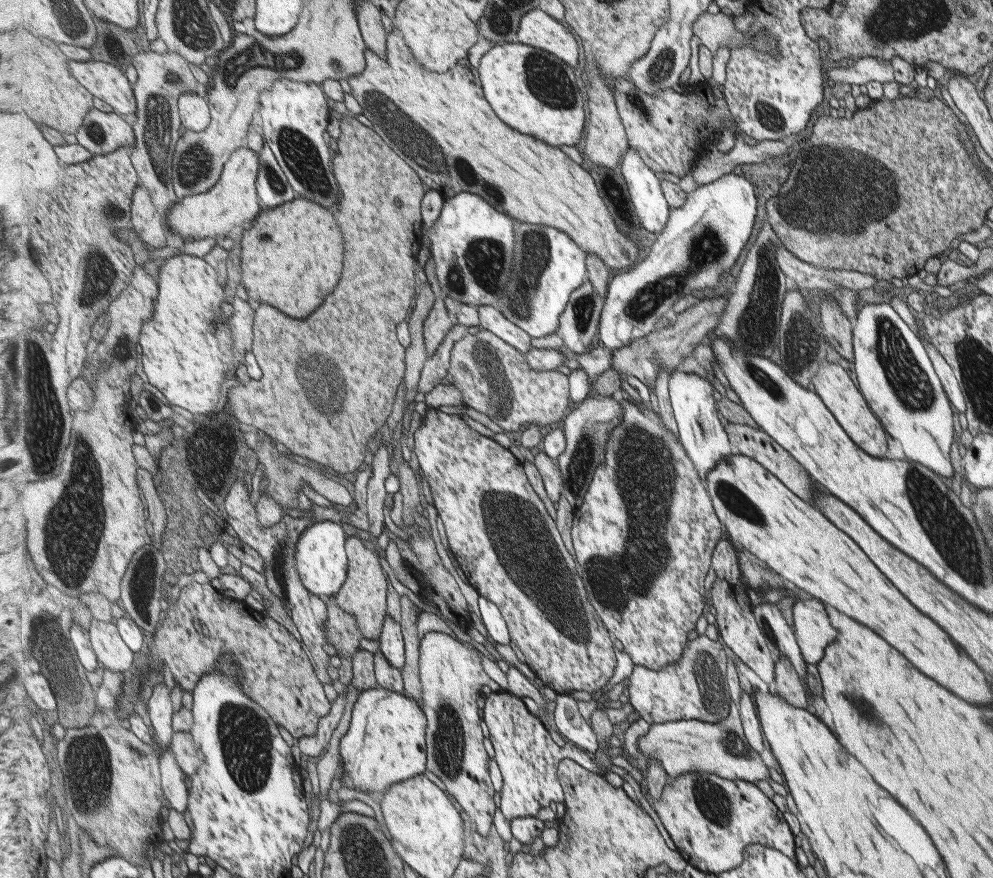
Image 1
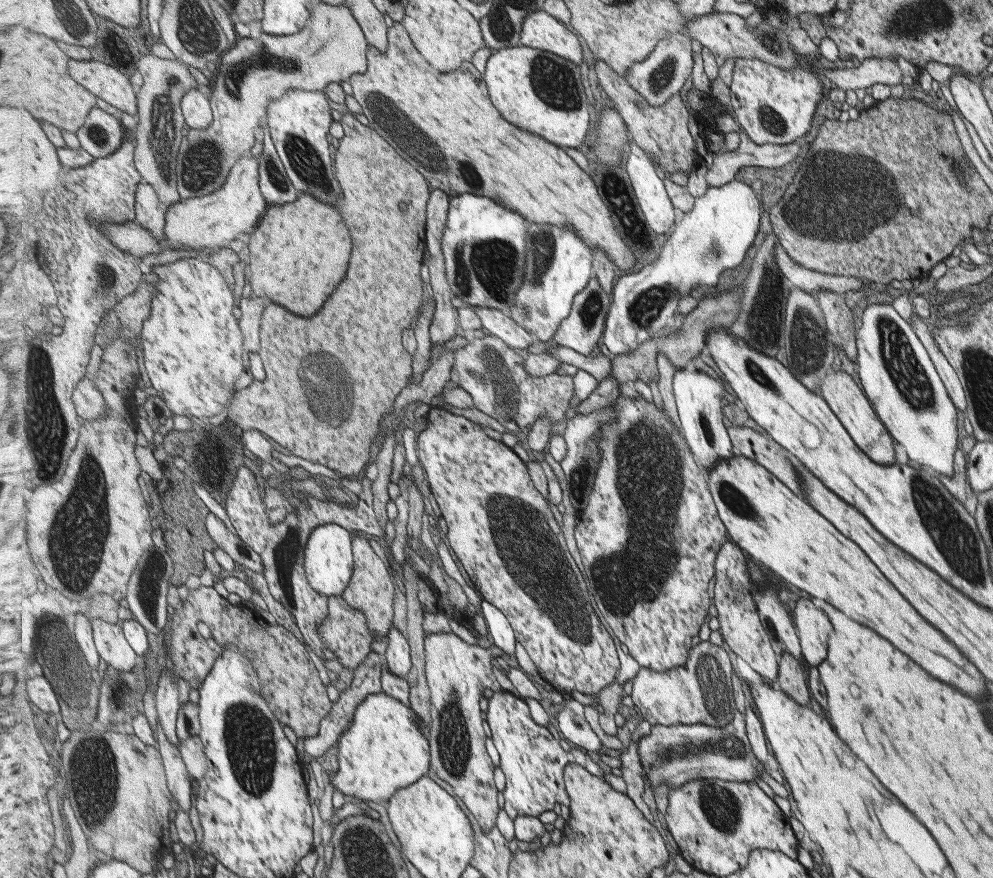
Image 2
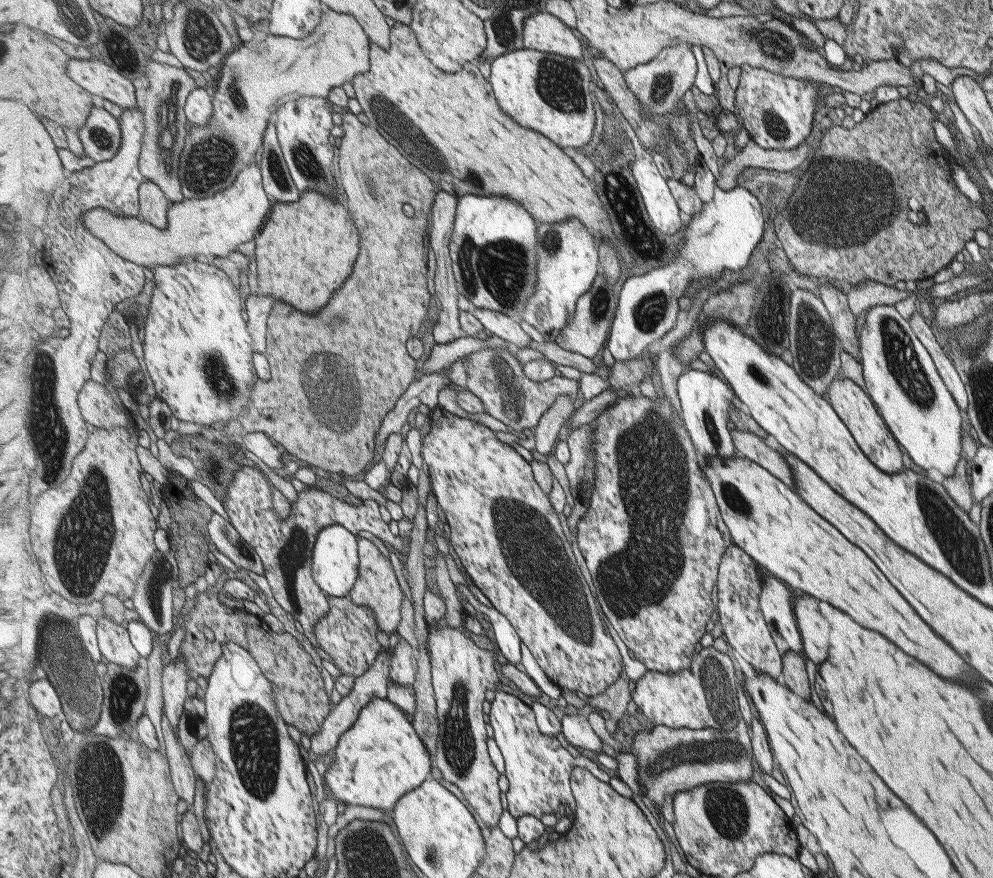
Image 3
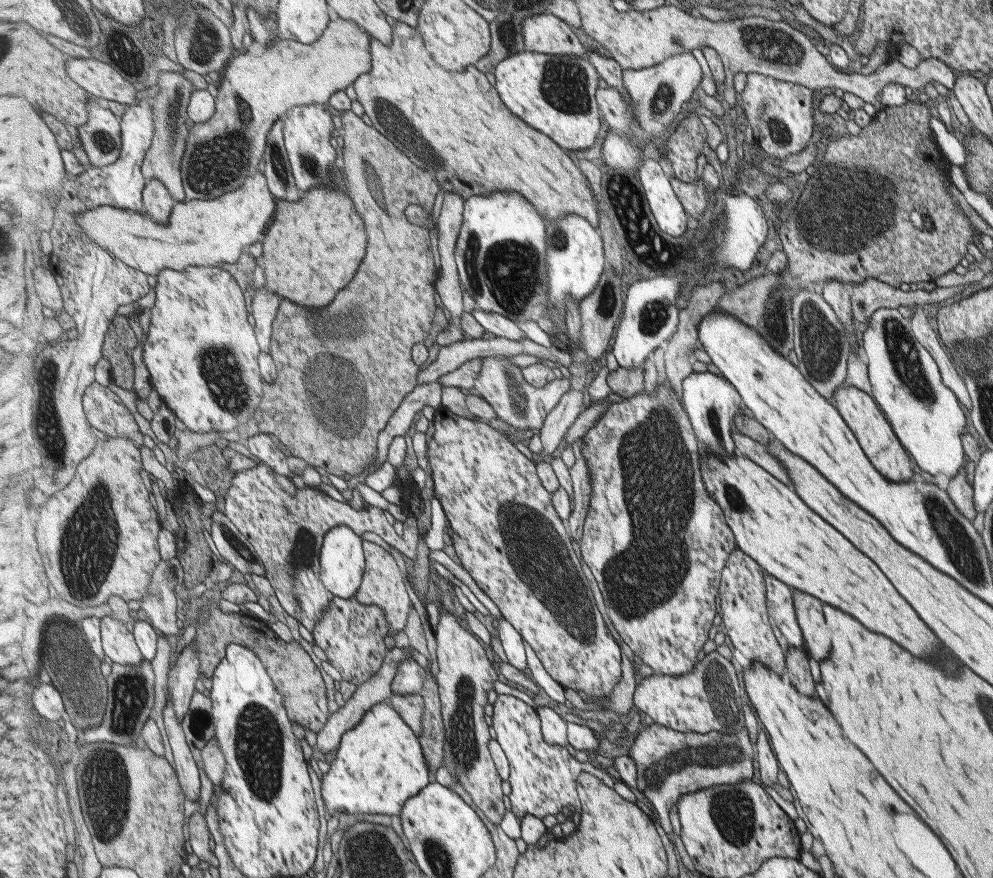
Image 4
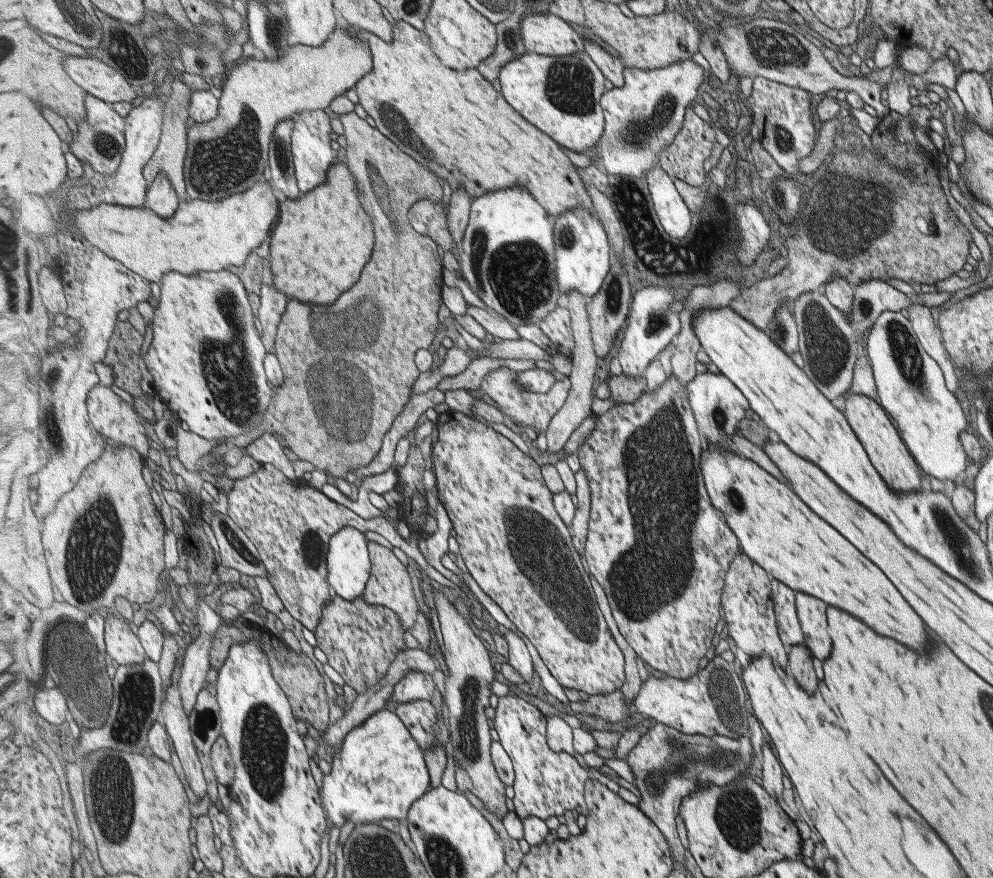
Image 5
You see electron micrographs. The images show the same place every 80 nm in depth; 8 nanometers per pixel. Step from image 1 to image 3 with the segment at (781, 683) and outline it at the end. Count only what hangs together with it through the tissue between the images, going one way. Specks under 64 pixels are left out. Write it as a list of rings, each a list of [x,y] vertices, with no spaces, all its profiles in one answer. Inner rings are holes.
[[[786,651],[781,657],[782,660],[782,674],[780,681],[792,693],[797,696],[803,696],[805,700],[809,698],[809,678],[805,674],[805,660],[802,655],[798,655],[793,651]]]

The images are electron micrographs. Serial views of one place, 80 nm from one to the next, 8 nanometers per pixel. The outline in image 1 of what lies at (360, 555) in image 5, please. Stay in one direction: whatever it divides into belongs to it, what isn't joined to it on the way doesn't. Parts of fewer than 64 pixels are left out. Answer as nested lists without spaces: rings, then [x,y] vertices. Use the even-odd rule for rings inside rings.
[[[316,522],[306,528],[297,545],[298,578],[313,594],[336,595],[347,581],[350,558],[348,555],[348,536],[341,523]]]

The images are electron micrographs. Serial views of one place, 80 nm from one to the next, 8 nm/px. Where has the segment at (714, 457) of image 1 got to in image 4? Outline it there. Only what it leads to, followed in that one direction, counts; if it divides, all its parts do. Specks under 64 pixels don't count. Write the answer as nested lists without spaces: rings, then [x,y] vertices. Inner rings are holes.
[[[708,371],[692,372],[682,380],[679,396],[693,432],[696,434],[699,448],[703,452],[715,453],[716,455],[731,454],[735,446],[729,438],[729,426],[731,426],[733,416],[739,412],[737,406],[742,401],[736,387],[728,379],[723,380],[723,377]]]

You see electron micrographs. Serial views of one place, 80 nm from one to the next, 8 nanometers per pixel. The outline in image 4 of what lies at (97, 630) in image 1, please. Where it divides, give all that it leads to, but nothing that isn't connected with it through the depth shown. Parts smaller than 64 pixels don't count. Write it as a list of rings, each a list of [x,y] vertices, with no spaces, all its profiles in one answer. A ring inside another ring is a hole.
[[[111,615],[101,619],[102,643],[108,662],[140,665],[144,654],[138,645],[131,622],[122,622]]]

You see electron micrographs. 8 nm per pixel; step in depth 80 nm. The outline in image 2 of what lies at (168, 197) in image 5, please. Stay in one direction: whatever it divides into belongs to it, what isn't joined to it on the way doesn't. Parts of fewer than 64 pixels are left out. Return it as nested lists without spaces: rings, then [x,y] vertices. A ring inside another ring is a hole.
[[[141,182],[136,194],[136,222],[147,227],[158,239],[166,237],[168,207],[152,184]]]

